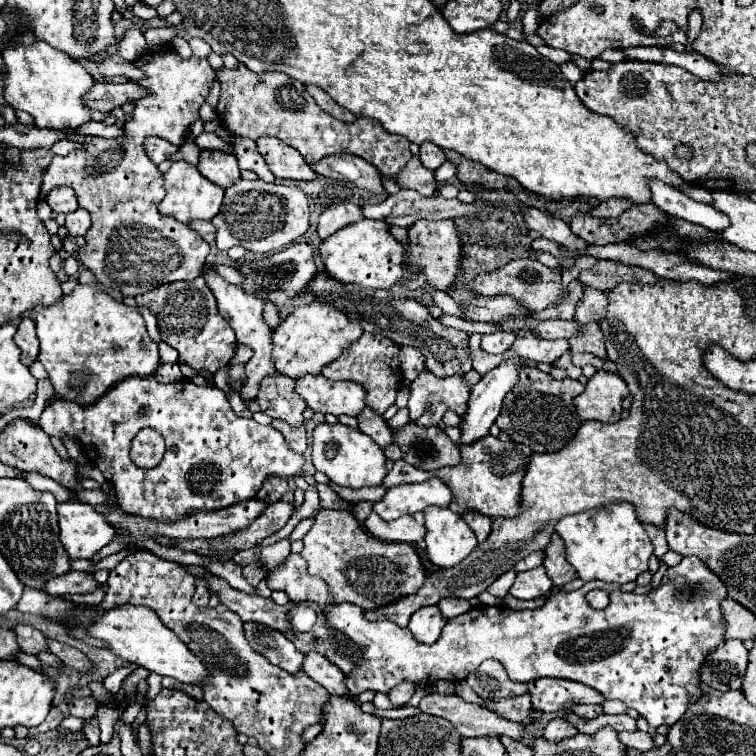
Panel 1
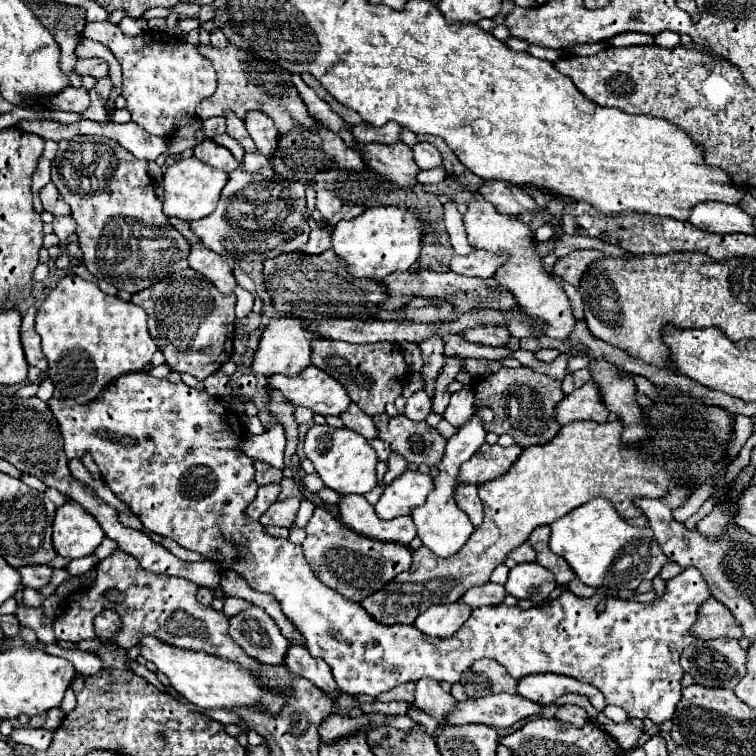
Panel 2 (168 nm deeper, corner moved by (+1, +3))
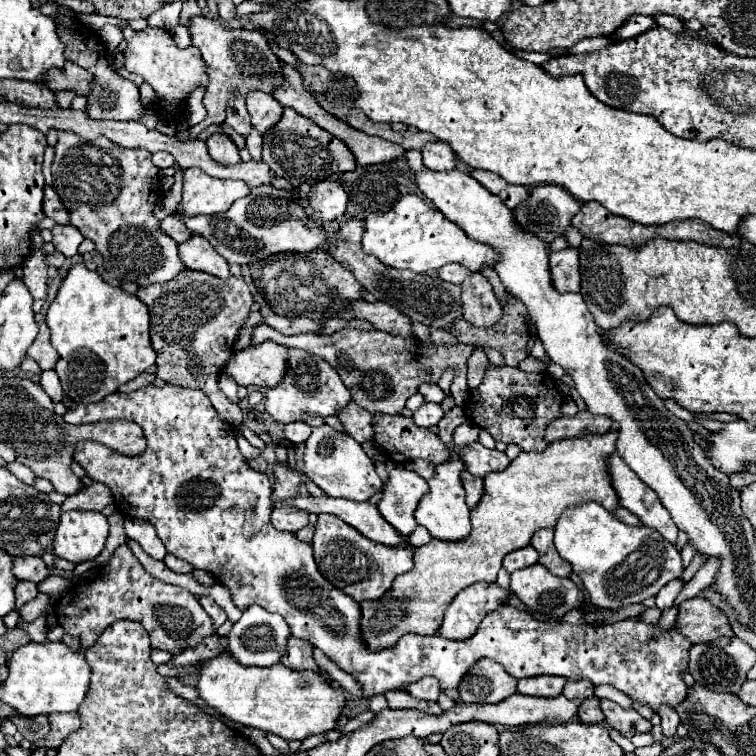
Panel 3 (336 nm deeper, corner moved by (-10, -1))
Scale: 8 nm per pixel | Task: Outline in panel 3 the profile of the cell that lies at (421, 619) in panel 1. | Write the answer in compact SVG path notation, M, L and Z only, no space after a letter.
M478 582L474 586L468 586L446 608L438 634L450 640L466 640L474 636L486 612L496 610L508 594L508 590L496 584Z

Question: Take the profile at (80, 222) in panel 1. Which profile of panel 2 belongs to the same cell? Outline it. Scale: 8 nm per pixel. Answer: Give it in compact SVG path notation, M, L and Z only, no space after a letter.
M57 216L55 220L53 220L53 232L59 236L59 240L67 240L73 232L75 232L75 228L77 228L77 224L75 224L75 220L71 218L71 216Z

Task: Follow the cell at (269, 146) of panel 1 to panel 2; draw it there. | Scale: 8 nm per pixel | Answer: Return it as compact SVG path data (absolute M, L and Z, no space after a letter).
M249 112L249 116L245 116L243 120L245 120L245 128L249 136L253 138L257 150L265 154L267 158L271 158L277 146L277 136L279 136L273 120L269 120L269 116L265 116L263 112Z

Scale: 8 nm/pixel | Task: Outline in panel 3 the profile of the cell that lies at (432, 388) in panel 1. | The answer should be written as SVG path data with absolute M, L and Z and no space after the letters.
M424 402L416 412L414 412L414 422L418 426L436 426L440 422L440 418L444 416L444 410L440 404L432 404L432 402Z

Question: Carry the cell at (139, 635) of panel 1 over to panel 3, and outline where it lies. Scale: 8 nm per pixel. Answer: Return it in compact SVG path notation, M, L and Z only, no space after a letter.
M230 652L198 660L192 668L196 670L192 676L196 678L198 696L224 720L274 732L284 740L304 740L306 736L336 728L338 714L346 702L342 692L320 680L316 672L298 672L284 664L276 664L276 668L244 666Z

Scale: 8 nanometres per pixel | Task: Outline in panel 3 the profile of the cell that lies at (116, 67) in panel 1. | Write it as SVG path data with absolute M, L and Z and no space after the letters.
M66 62L64 66L64 72L52 72L52 76L48 76L46 84L60 92L60 90L74 90L76 94L84 94L90 92L90 86L92 86L92 74L86 72L84 68L80 68L78 64L72 64L72 62Z

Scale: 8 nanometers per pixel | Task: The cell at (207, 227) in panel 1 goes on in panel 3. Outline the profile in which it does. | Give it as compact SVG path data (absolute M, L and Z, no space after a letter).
M176 214L166 216L166 218L160 222L160 226L162 226L162 230L164 230L170 238L174 238L176 242L184 242L184 240L188 240L188 238L192 236L192 232L184 226L184 222L180 222L180 218L178 218Z

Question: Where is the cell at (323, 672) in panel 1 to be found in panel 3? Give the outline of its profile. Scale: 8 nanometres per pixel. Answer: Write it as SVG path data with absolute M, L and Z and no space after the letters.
M294 636L288 638L288 648L282 656L282 664L292 670L314 670L320 674L320 668L312 658L312 644Z

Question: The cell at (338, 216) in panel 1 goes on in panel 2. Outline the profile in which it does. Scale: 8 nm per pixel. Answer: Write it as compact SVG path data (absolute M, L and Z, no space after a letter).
M319 190L315 196L315 210L319 210L327 220L333 214L337 214L341 210L341 206L343 206L341 200L335 194L331 194L329 190Z

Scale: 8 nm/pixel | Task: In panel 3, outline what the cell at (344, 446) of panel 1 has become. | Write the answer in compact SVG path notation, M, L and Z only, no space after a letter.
M320 426L312 430L310 438L306 440L302 472L306 472L312 478L312 482L318 484L332 498L362 502L370 500L378 490L382 490L382 480L378 478L374 462L368 458L362 444L346 432L338 432L330 426Z

